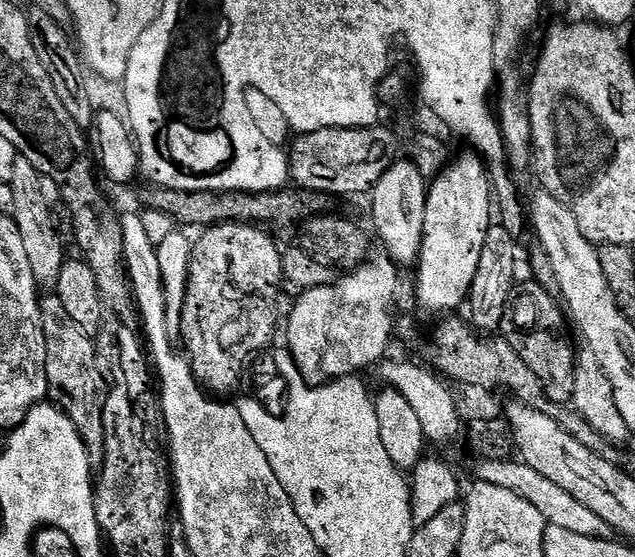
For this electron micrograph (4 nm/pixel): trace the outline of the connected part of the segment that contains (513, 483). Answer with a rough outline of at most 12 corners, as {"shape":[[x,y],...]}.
{"shape":[[520,460],[478,461],[476,481],[530,501],[548,525],[609,538],[575,496]]}

